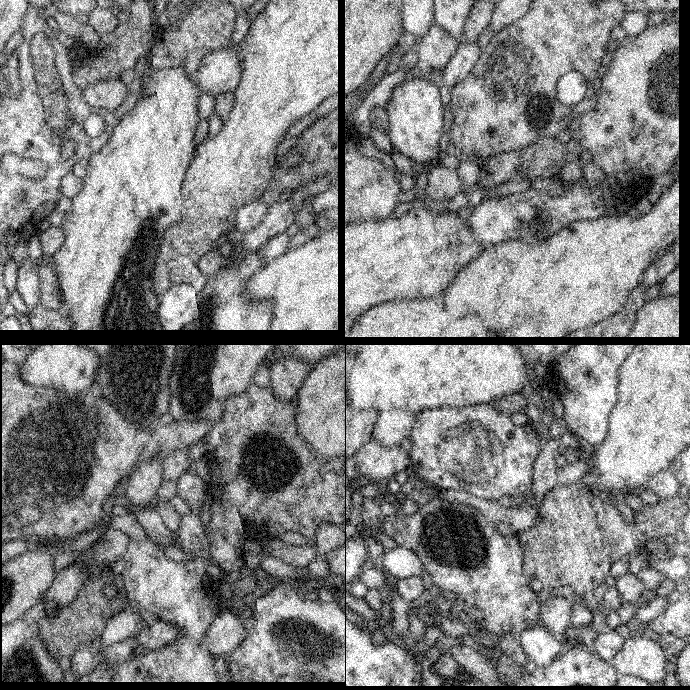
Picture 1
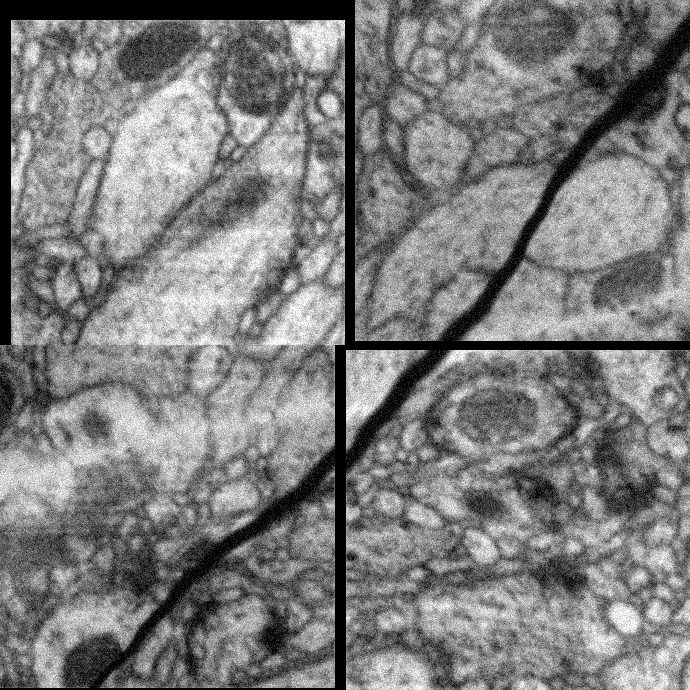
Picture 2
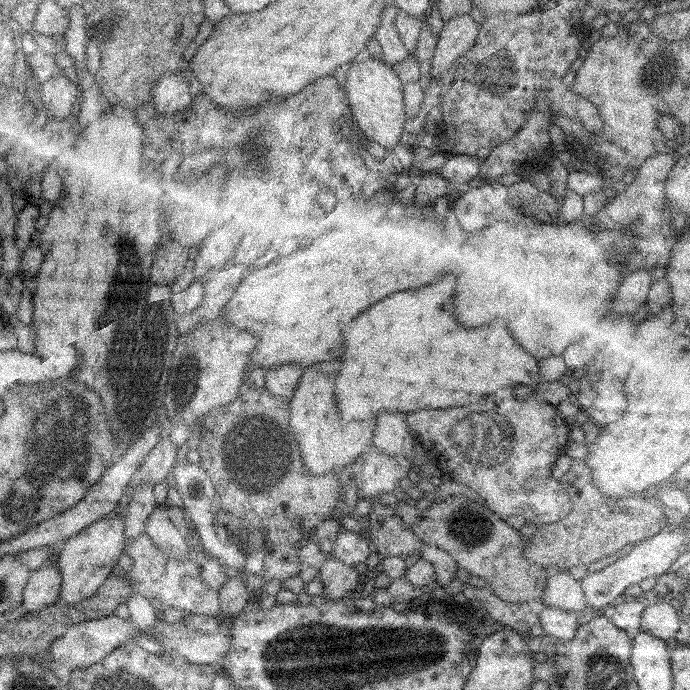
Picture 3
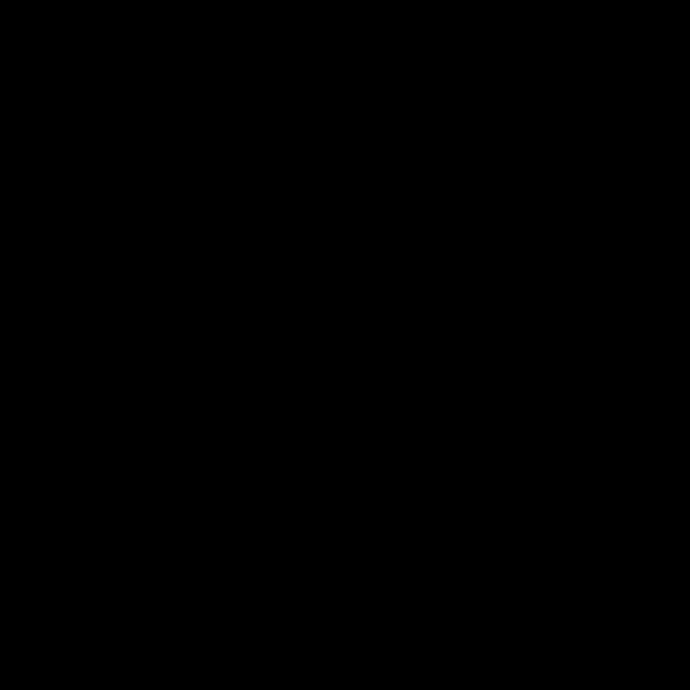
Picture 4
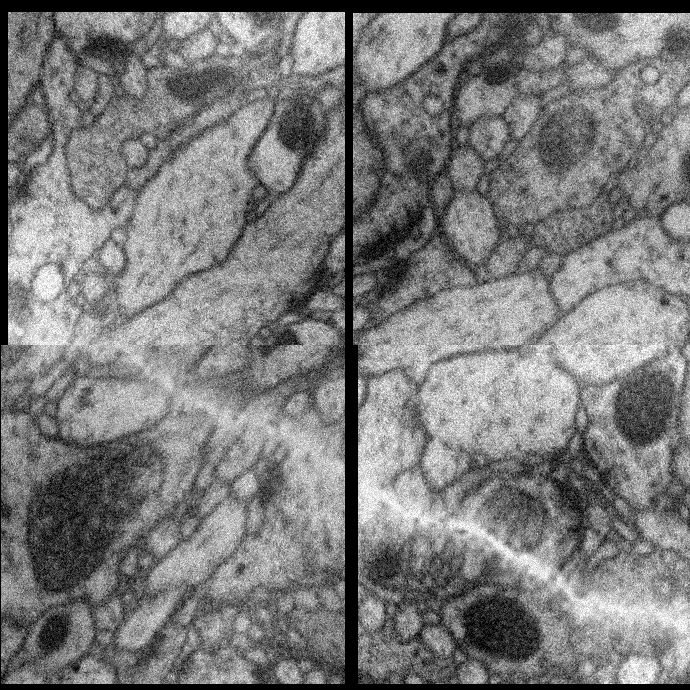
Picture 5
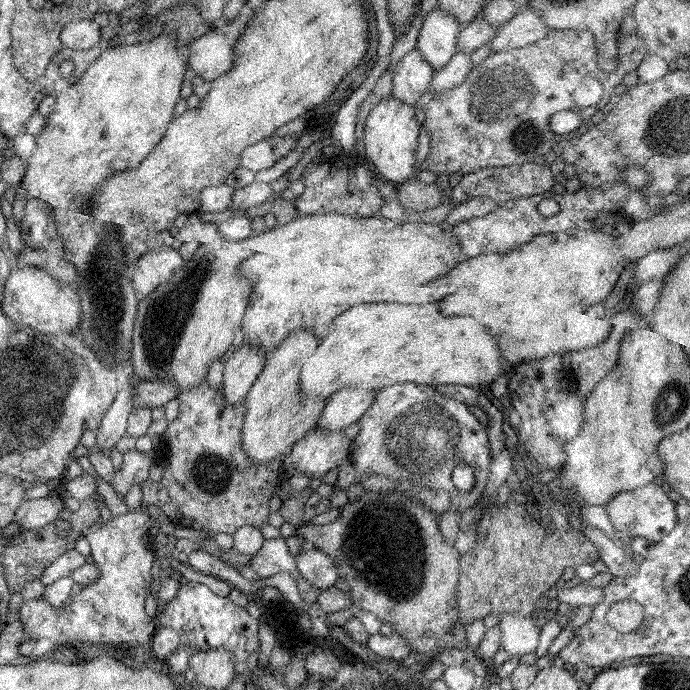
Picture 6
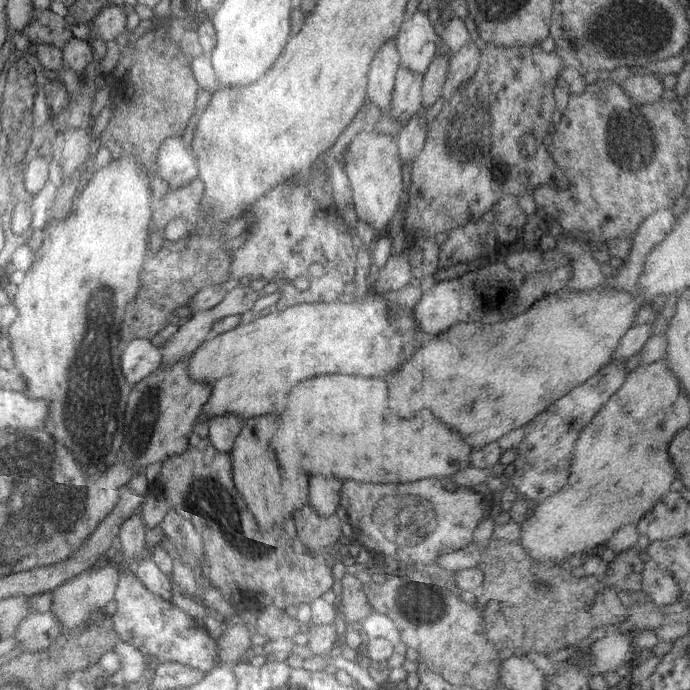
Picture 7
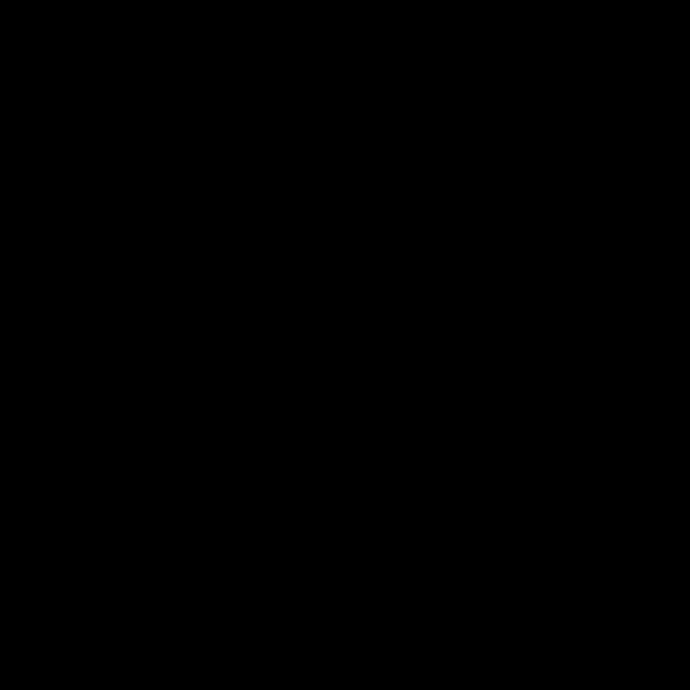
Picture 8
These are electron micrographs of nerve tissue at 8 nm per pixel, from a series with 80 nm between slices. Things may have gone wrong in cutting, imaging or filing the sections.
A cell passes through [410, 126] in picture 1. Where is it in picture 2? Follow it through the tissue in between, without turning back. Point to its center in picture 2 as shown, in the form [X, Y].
[436, 147]

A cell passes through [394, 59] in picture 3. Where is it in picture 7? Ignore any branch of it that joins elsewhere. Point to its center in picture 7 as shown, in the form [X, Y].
[385, 67]

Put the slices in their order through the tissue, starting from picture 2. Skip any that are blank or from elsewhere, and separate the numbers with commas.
2, 5, 6, 1, 7, 3

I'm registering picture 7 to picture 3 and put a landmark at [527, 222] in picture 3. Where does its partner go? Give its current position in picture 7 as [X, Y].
[492, 316]

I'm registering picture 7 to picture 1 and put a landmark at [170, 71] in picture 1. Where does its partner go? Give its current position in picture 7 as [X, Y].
[137, 149]

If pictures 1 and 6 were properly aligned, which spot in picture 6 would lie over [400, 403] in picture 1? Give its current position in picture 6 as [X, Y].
[348, 392]

